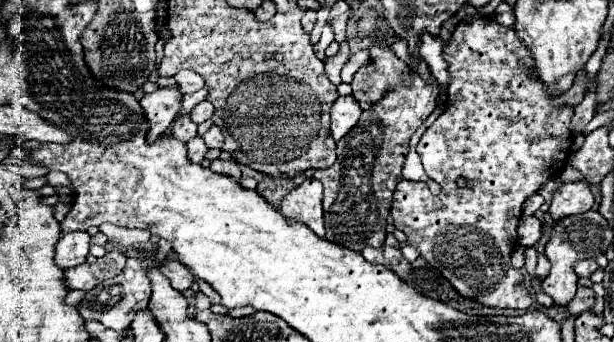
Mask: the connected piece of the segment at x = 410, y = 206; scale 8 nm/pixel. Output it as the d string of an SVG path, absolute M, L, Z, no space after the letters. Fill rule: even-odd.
M474 17L470 21L460 21L452 33L452 37L444 43L444 49L442 49L442 57L444 61L448 63L448 73L450 73L450 85L446 89L448 93L448 101L446 101L446 109L444 113L424 131L420 143L416 145L416 153L420 155L422 159L422 165L424 165L424 171L428 175L428 181L426 183L420 183L420 181L400 181L396 191L394 191L394 201L392 201L392 219L394 219L394 227L404 231L408 235L408 245L416 247L420 251L420 255L432 265L436 267L446 279L450 279L452 287L464 295L464 297L472 297L476 301L480 301L482 305L490 305L490 307L510 307L510 309L528 309L532 305L532 297L528 293L528 289L524 287L524 277L520 271L516 271L512 265L510 265L510 253L512 249L518 245L518 235L516 235L516 227L518 227L518 221L520 221L520 215L522 215L522 203L534 195L550 177L556 177L556 173L566 165L564 161L568 161L568 155L570 155L570 145L572 145L572 133L570 133L570 121L572 121L572 115L574 115L574 107L584 99L584 93L590 85L588 81L588 75L586 75L586 69L584 71L578 71L576 73L576 79L572 83L572 87L562 93L562 95L552 95L546 87L546 83L536 75L534 71L534 59L532 59L532 53L530 49L522 43L522 39L516 35L516 29L514 27L504 27L500 23L496 23L494 19L490 17ZM566 103L568 107L566 109L560 109L560 105ZM458 177L468 177L470 179L470 187L468 189L460 189L456 185L456 179Z

